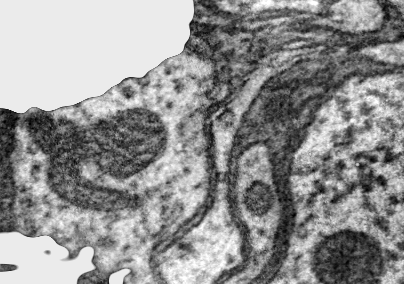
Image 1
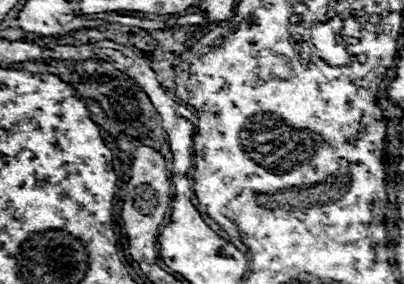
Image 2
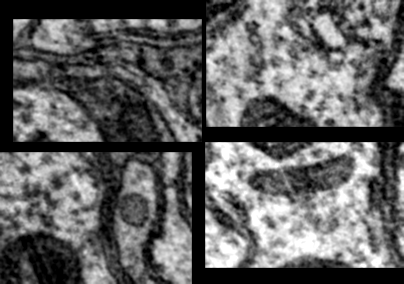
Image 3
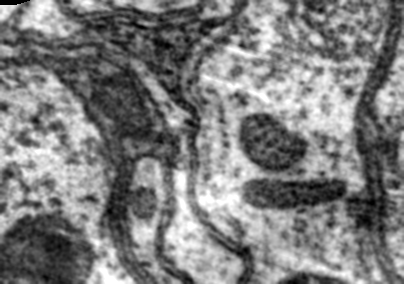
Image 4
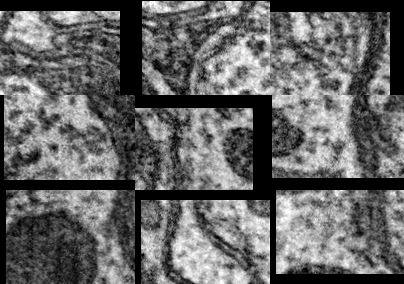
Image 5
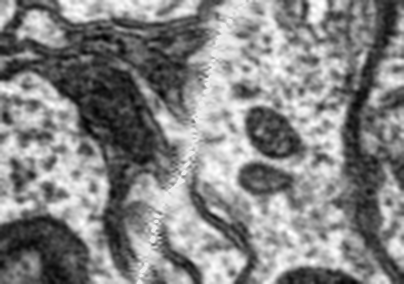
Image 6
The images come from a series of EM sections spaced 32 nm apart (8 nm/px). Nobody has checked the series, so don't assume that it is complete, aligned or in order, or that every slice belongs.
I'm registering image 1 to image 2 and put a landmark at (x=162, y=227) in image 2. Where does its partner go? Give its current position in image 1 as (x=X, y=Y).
(x=241, y=227)

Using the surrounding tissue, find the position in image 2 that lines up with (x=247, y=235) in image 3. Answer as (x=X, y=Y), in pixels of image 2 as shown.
(x=245, y=251)

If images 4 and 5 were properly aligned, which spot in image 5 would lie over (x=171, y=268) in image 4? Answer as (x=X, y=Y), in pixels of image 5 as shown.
(x=177, y=278)

